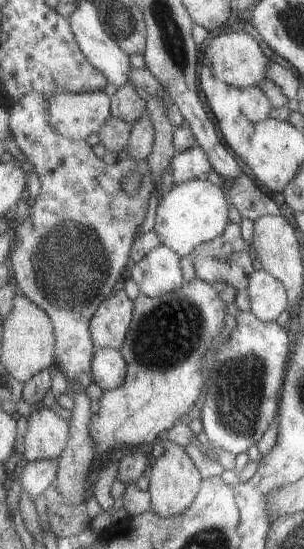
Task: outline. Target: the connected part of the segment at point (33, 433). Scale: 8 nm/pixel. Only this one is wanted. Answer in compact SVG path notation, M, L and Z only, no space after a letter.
M51 408L35 410L27 419L23 459L27 462L59 458L71 437L71 424Z

